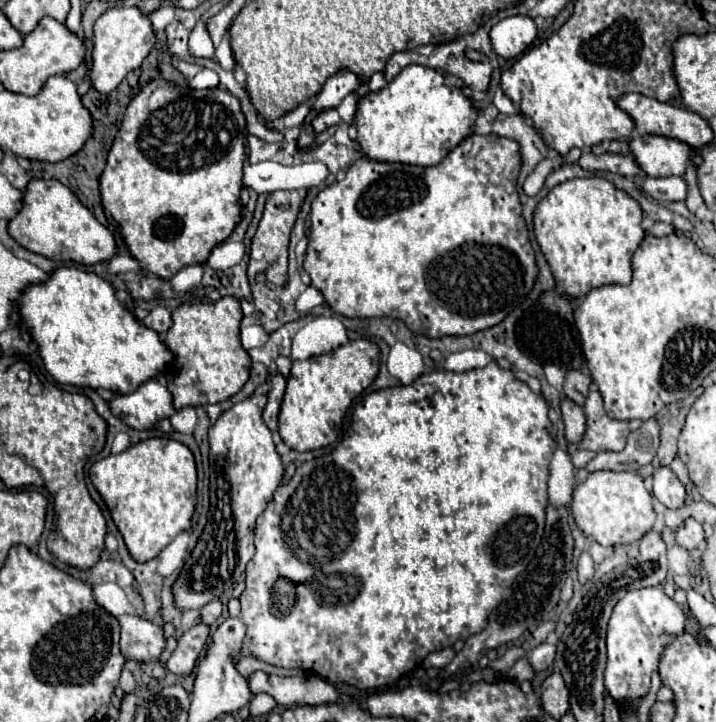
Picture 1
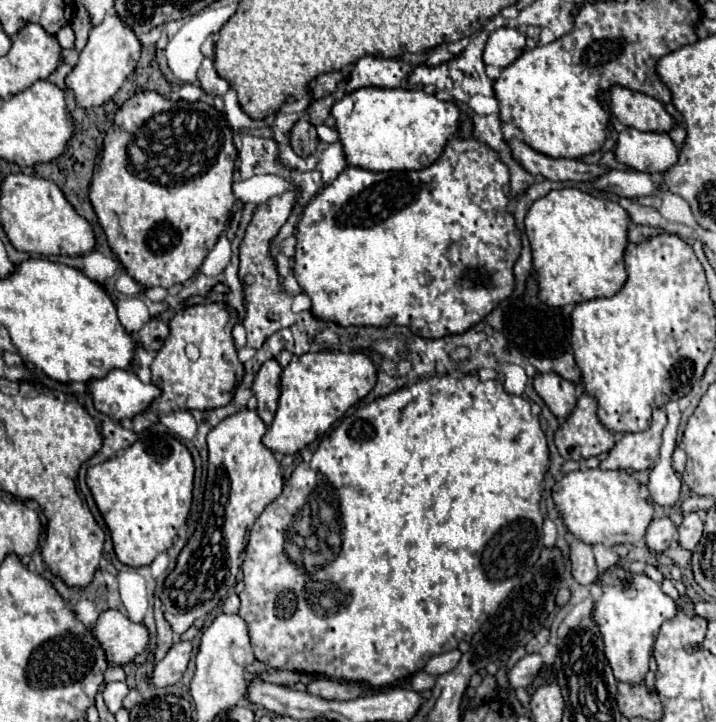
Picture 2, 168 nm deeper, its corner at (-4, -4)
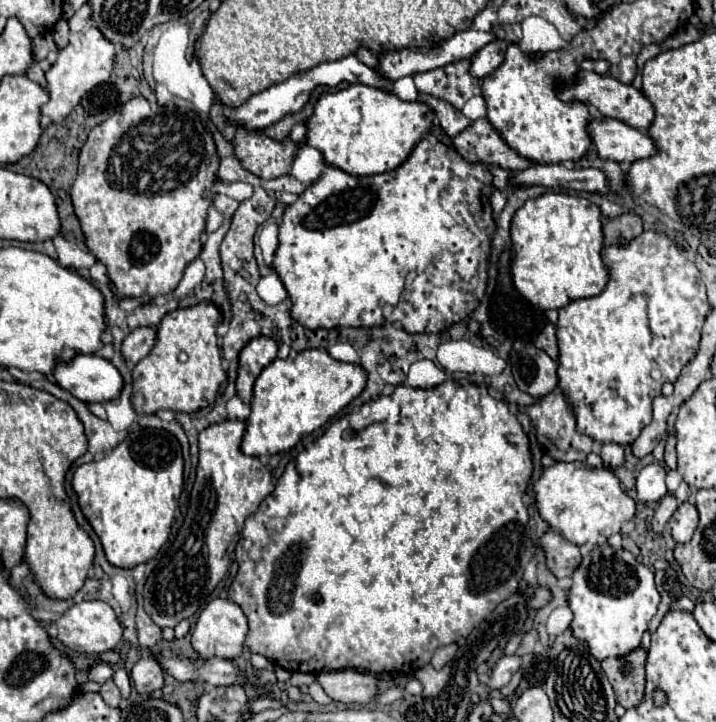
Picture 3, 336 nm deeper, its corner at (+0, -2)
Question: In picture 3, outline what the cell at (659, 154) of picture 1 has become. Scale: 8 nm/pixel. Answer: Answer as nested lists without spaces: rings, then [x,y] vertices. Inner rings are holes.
[[[598,116],[588,122],[586,130],[602,160],[634,162],[656,154],[656,144],[646,132],[640,132],[620,120]]]

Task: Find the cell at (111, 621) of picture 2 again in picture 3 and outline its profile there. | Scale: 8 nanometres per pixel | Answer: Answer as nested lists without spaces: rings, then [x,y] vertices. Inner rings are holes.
[[[80,602],[70,606],[60,618],[56,618],[52,622],[52,626],[56,626],[58,634],[56,638],[74,652],[80,654],[102,654],[108,652],[112,648],[116,648],[116,644],[122,640],[122,626],[114,616],[114,610],[106,604],[106,602]]]

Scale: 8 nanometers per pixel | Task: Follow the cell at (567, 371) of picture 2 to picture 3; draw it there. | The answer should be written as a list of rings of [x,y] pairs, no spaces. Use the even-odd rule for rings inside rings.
[[[546,324],[542,330],[540,330],[540,334],[538,334],[538,338],[536,338],[536,348],[540,348],[540,350],[544,350],[550,358],[558,358],[558,346],[556,346],[556,334],[554,334],[554,326],[552,324]]]

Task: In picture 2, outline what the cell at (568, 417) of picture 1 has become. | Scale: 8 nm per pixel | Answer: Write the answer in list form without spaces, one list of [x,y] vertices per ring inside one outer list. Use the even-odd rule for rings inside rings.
[[[538,374],[534,378],[534,388],[558,420],[564,420],[572,414],[578,400],[572,382],[560,378],[558,374]]]

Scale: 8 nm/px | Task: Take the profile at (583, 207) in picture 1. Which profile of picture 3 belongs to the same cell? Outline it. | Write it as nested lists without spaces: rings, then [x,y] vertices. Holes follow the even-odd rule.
[[[548,192],[524,202],[524,206],[516,210],[510,228],[512,284],[520,292],[520,296],[540,310],[554,310],[566,306],[568,300],[600,294],[600,290],[604,290],[604,282],[608,282],[608,272],[604,270],[604,262],[600,262],[600,246],[604,244],[600,238],[600,226],[600,208],[580,196]]]

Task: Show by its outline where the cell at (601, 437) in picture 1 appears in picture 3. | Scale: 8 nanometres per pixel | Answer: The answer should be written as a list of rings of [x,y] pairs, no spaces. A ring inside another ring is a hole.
[[[560,388],[552,390],[550,394],[546,394],[542,398],[536,398],[530,406],[524,406],[524,414],[530,418],[532,426],[536,428],[536,440],[548,456],[552,456],[554,460],[562,460],[562,462],[574,462],[574,460],[584,462],[586,460],[586,456],[592,450],[594,440],[576,430],[574,414],[572,414],[566,398],[560,394]]]

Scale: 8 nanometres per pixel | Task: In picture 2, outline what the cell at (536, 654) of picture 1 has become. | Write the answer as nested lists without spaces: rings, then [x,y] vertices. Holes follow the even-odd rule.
[[[526,654],[526,656],[508,672],[510,684],[512,684],[514,688],[532,684],[534,676],[540,672],[542,666],[544,666],[544,660],[542,660],[540,654]]]

